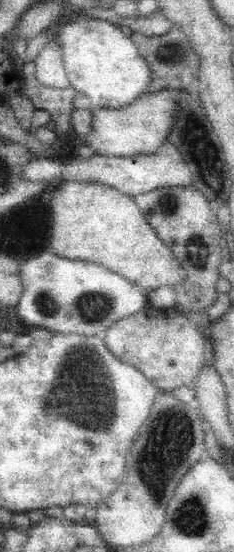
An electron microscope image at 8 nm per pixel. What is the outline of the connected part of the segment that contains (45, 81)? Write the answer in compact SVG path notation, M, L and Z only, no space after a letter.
M47 43L38 53L35 62L35 79L39 85L49 88L67 89L70 86L58 47Z

